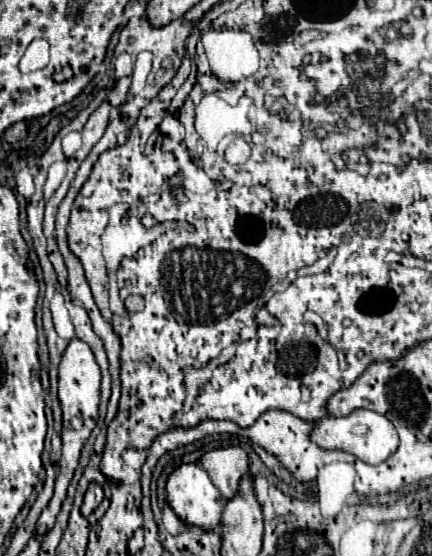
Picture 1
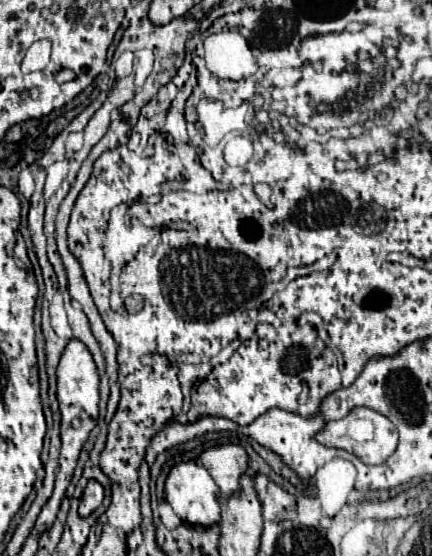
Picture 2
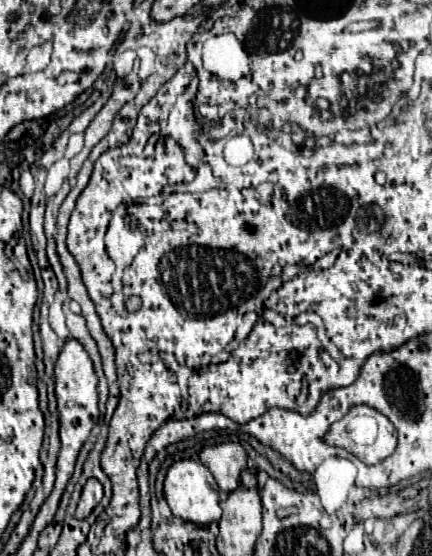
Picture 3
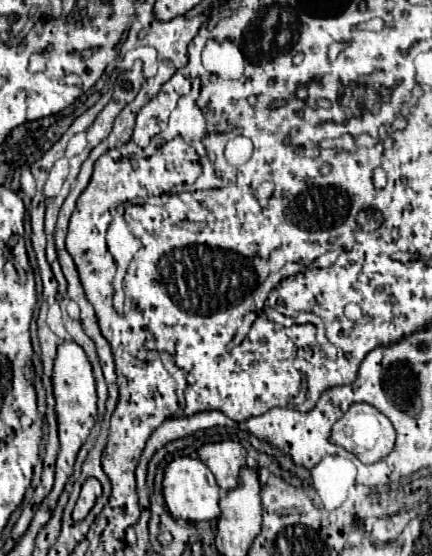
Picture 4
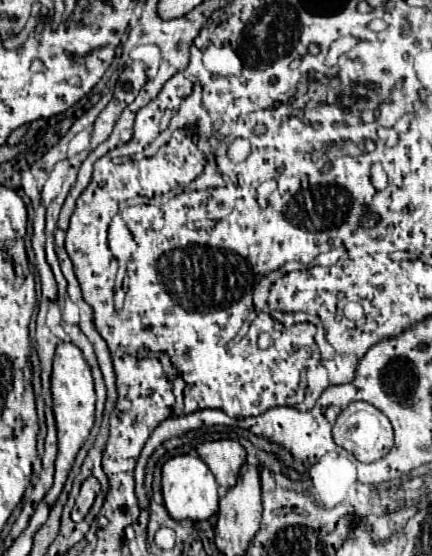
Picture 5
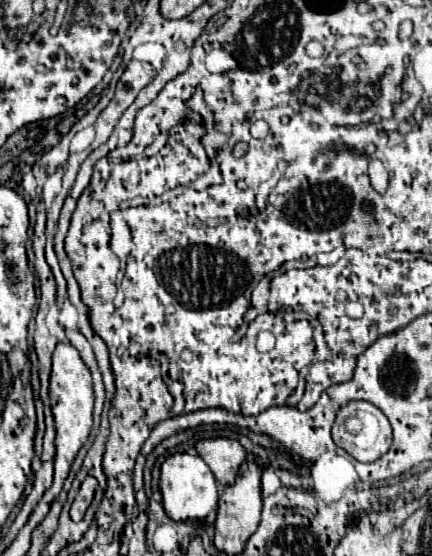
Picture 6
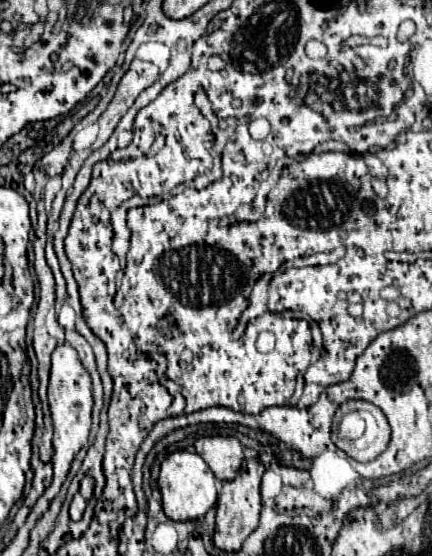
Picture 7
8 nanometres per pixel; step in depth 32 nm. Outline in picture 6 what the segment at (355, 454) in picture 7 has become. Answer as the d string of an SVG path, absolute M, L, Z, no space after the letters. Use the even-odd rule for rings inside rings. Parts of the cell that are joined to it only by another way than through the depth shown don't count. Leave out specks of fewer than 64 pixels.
M382 412L378 418L372 418L372 422L362 422L362 432L358 436L348 434L342 428L342 420L338 420L332 426L332 440L358 462L372 462L390 448L392 428Z

